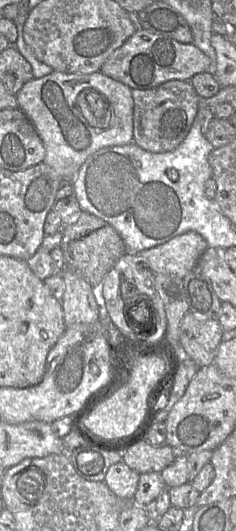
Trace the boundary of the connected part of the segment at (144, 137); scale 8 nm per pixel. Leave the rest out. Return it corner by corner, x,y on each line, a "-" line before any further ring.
172,80
156,88
131,90
133,98
133,142
142,149
163,153
176,149
189,133
200,99
189,81

